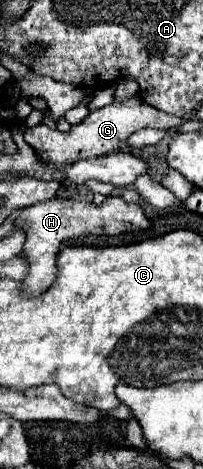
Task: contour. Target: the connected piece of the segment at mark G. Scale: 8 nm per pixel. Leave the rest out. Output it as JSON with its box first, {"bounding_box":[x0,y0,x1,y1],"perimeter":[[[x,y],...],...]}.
{"bounding_box":[26,98,184,168],"perimeter":[[[130,98],[122,102],[112,102],[104,108],[98,108],[90,112],[80,124],[72,126],[68,132],[54,130],[46,124],[38,124],[34,128],[26,128],[26,142],[34,148],[38,158],[46,164],[54,164],[56,168],[74,164],[82,158],[98,158],[98,156],[108,156],[108,154],[118,154],[130,152],[128,146],[128,136],[134,134],[136,130],[142,128],[177,128],[184,120],[176,116],[168,116],[162,110],[154,110],[154,106],[146,104],[142,98]]]}

